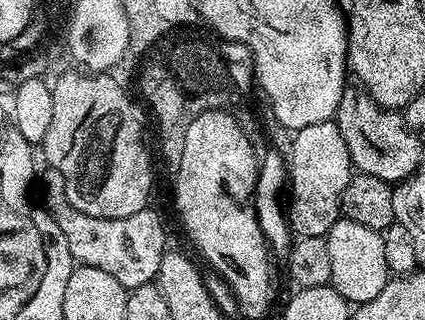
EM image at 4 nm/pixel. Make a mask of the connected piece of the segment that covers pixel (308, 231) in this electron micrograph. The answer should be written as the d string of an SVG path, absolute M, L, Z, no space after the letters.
M332 120L321 124L309 124L309 128L294 131L289 154L289 205L286 217L292 235L300 238L322 238L341 217L341 192L349 184L353 173L349 148L345 148L345 136L341 136L339 123Z

